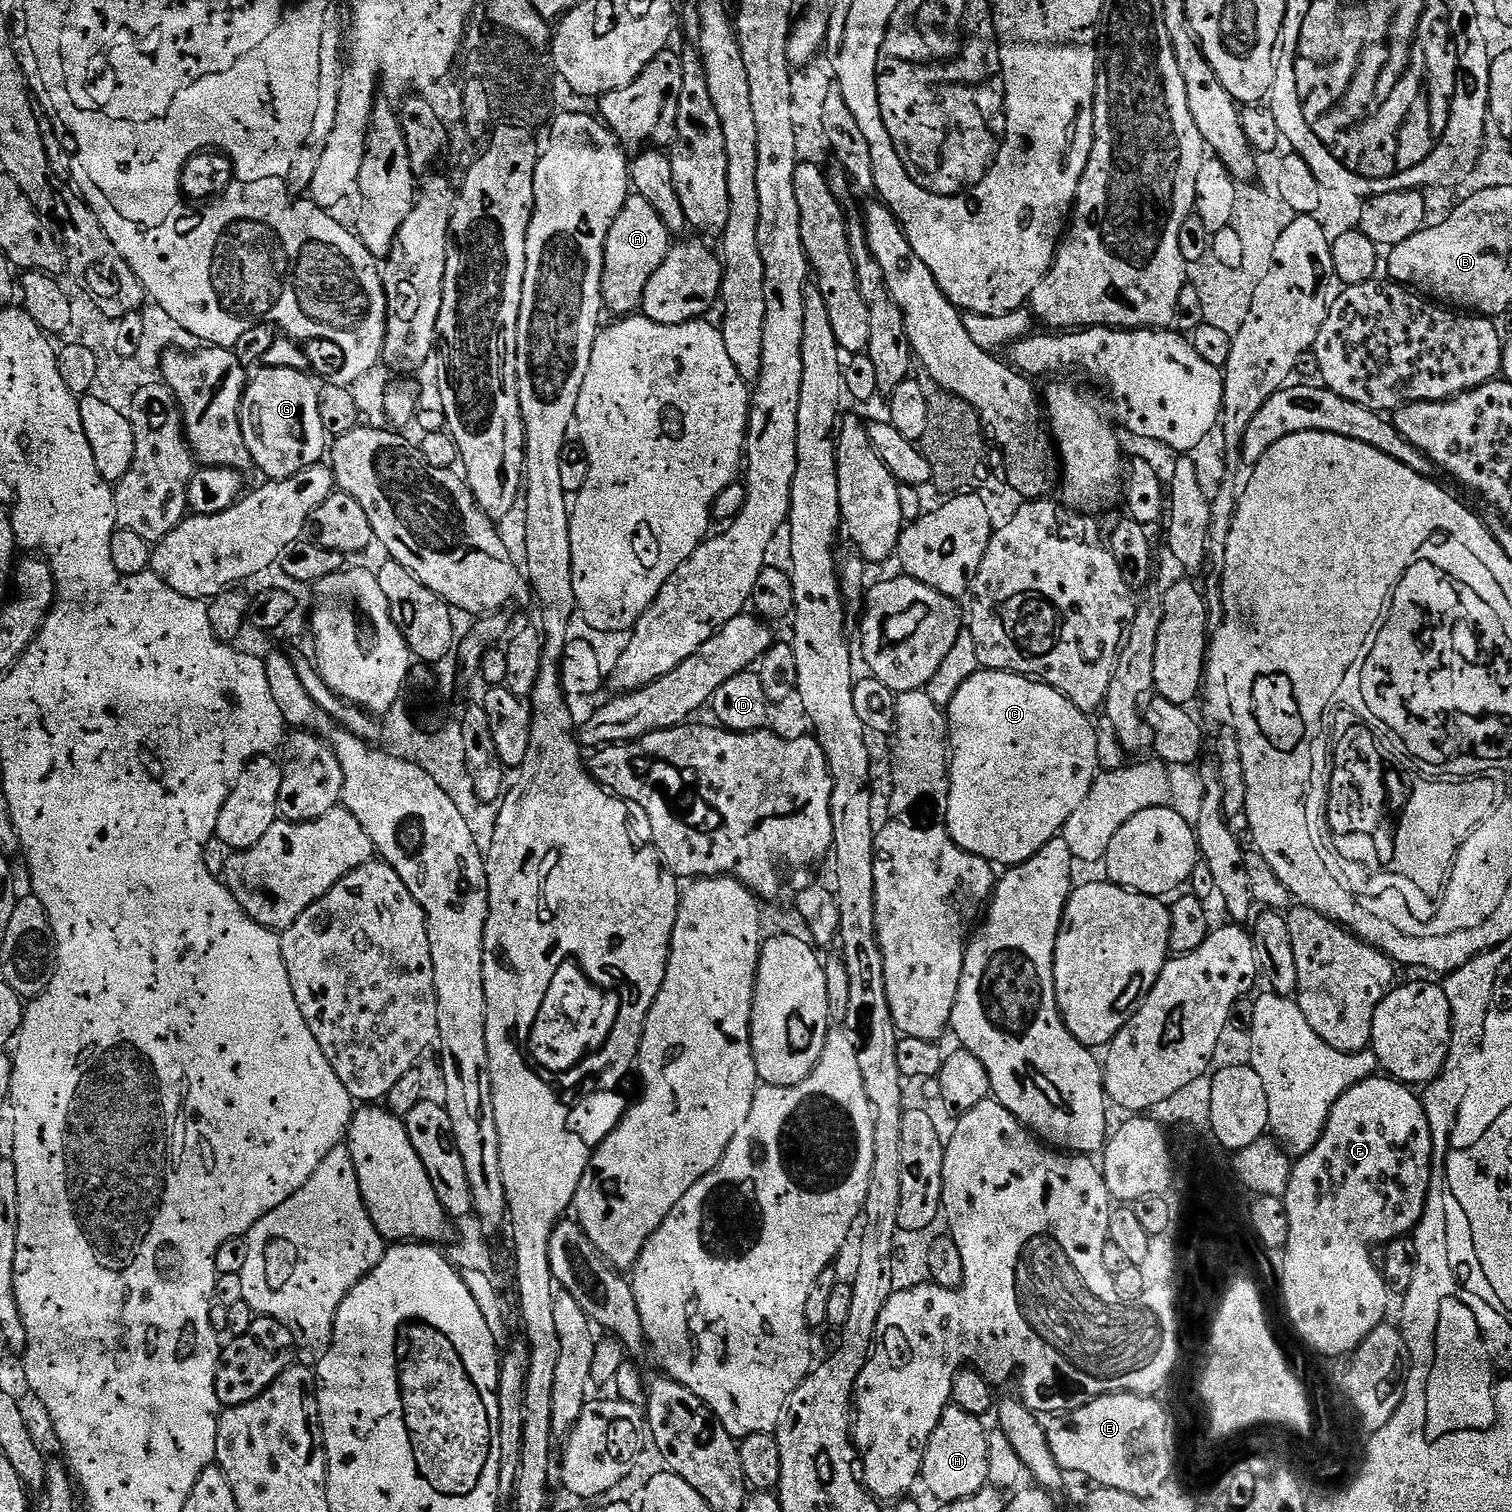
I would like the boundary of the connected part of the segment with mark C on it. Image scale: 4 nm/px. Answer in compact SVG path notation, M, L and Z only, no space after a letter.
M977 670L962 682L958 694L954 694L954 698L946 705L946 715L950 745L950 767L948 770L950 795L947 797L947 799L949 798L948 820L946 819L948 832L951 833L954 842L958 842L958 846L962 850L975 856L981 856L983 860L989 861L993 865L1025 864L1031 856L1038 854L1038 850L1042 850L1042 846L1046 846L1063 833L1064 823L1068 821L1070 814L1074 814L1074 810L1078 810L1078 806L1082 806L1082 802L1086 802L1086 794L1090 794L1090 786L1094 786L1096 773L1101 771L1098 760L1098 738L1089 713L1074 706L1074 702L1070 702L1070 698L1063 696L1057 688L1051 688L1049 684L1045 684L1043 679L1033 678L1019 672Z

